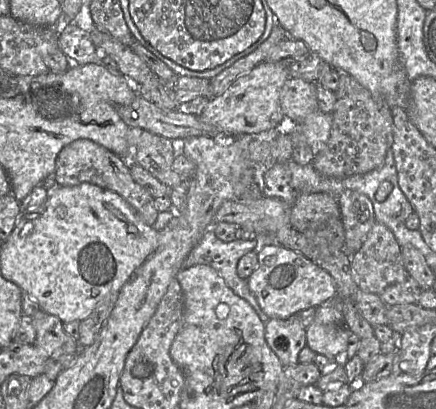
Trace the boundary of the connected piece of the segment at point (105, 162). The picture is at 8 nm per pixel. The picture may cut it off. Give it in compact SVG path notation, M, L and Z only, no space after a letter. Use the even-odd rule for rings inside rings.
M76 140L60 151L56 159L55 180L61 186L87 182L113 191L130 204L147 225L152 226L157 219L159 211L154 203L155 198L133 180L129 162L91 140Z

